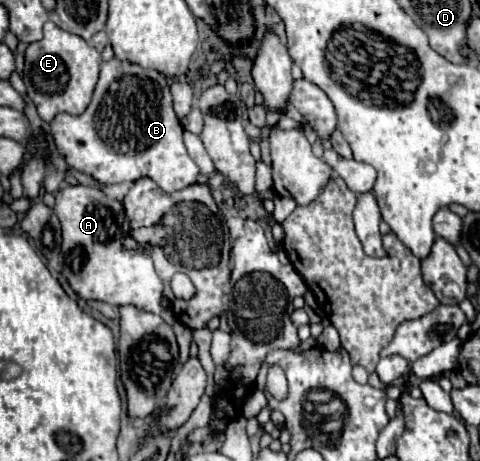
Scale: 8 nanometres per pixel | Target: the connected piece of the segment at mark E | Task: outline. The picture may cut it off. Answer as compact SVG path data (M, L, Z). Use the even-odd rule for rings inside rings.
M48 22L44 26L44 38L32 42L26 48L26 68L24 84L28 88L28 98L36 104L38 114L44 122L50 122L56 114L82 114L90 104L98 72L100 72L100 54L88 46L80 36L60 30L56 24Z

